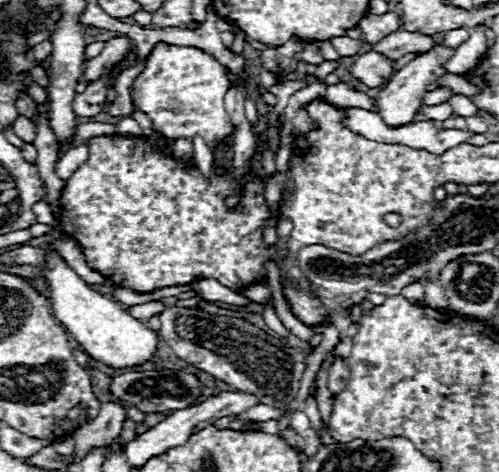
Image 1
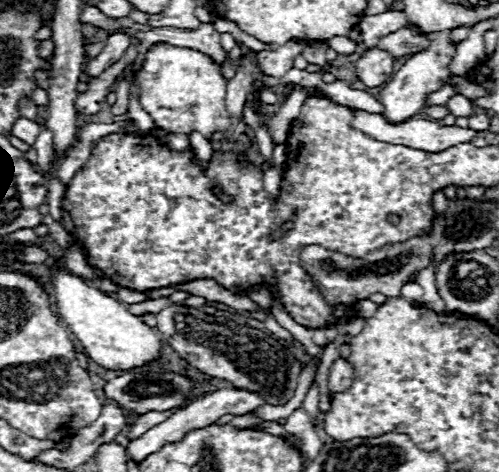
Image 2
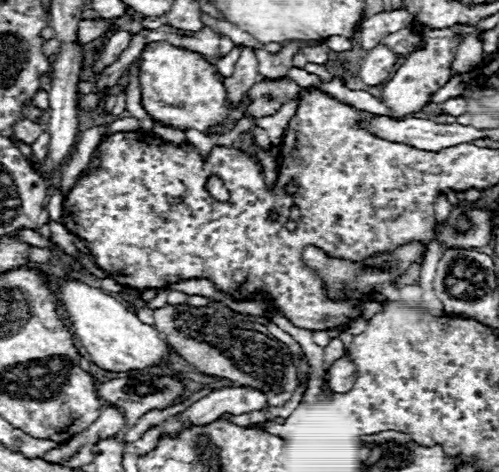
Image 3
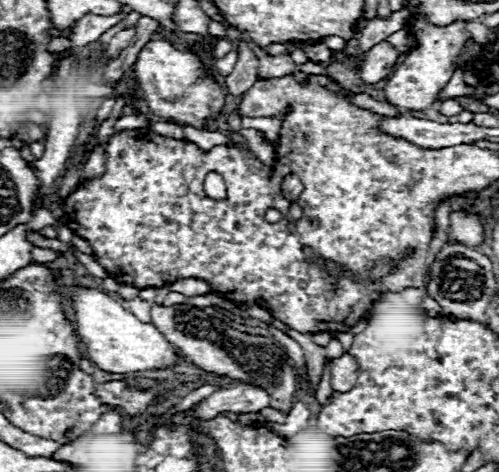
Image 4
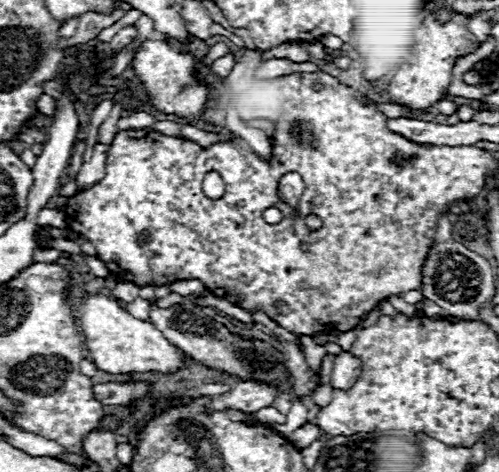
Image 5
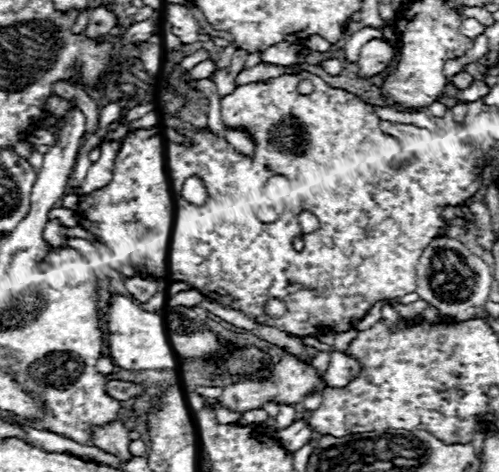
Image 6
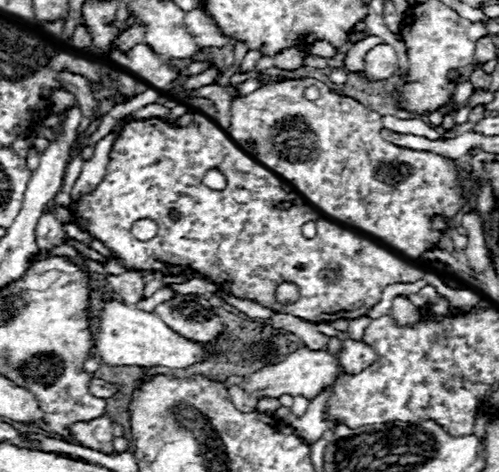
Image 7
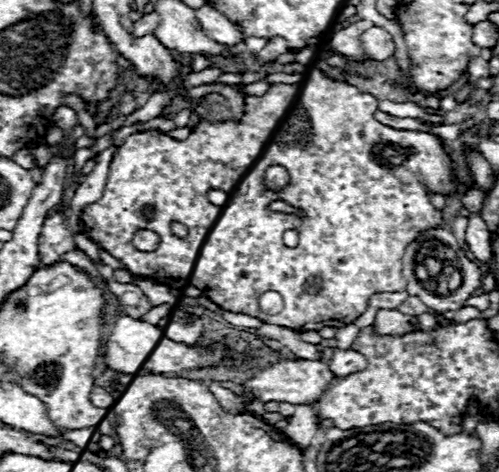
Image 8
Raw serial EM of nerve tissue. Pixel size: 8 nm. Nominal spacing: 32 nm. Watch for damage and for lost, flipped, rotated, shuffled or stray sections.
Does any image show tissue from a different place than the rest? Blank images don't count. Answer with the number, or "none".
none

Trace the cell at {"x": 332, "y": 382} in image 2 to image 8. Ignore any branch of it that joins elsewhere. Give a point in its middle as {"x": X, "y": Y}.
{"x": 345, "y": 362}

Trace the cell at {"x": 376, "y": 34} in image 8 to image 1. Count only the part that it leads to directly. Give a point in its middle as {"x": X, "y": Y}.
{"x": 372, "y": 69}

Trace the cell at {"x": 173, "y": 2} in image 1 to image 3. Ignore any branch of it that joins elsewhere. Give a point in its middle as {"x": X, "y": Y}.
{"x": 184, "y": 14}

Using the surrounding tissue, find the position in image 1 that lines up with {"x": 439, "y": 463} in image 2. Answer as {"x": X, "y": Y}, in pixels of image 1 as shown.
{"x": 439, "y": 463}

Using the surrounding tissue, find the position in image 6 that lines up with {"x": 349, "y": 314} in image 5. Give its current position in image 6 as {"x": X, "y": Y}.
{"x": 345, "y": 314}

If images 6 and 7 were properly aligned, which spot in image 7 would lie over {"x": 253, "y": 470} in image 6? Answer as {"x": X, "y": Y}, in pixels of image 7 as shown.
{"x": 269, "y": 461}

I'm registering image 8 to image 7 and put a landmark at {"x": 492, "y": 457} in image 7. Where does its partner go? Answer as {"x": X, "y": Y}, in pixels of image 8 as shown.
{"x": 483, "y": 460}

